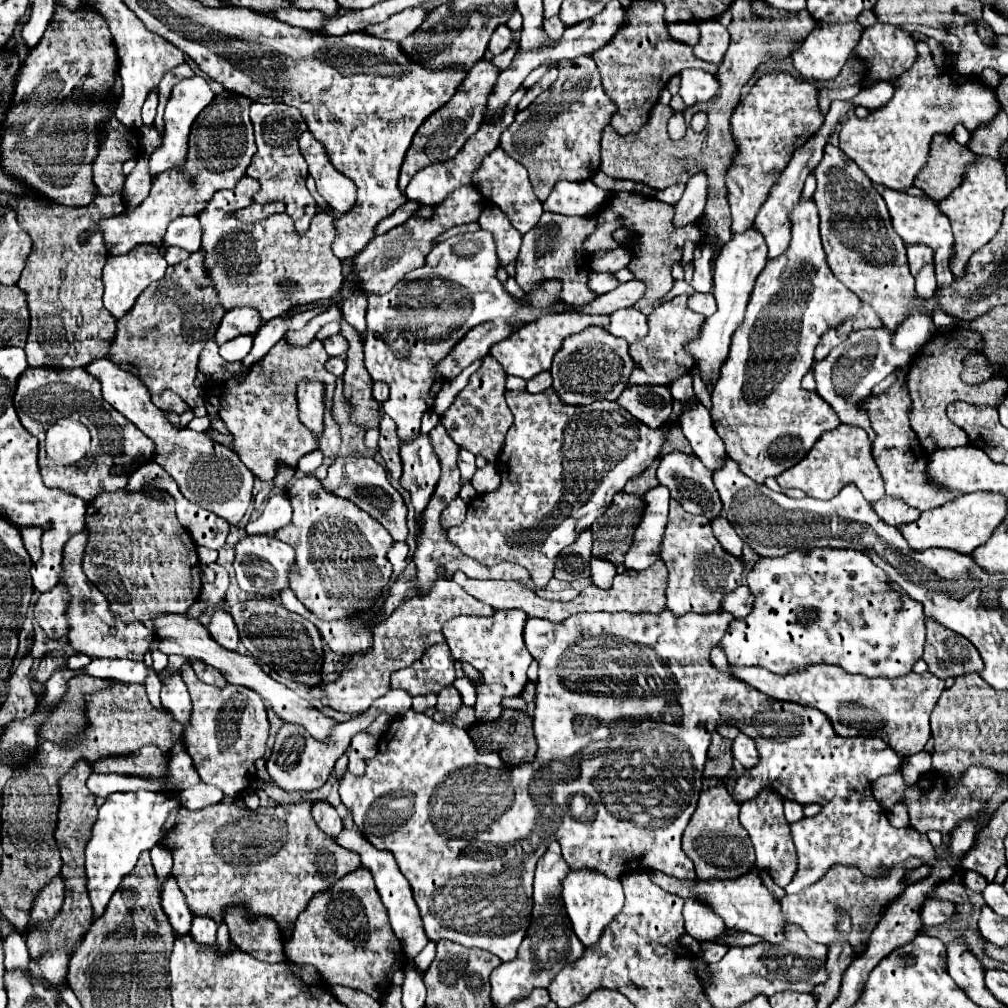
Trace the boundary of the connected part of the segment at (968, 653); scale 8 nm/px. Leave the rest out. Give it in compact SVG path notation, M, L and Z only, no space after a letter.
M927 619L927 641L921 659L927 665L933 665L933 661L963 661L965 665L973 665L973 671L977 673L983 667L973 643L969 643L959 633L943 627L935 619Z

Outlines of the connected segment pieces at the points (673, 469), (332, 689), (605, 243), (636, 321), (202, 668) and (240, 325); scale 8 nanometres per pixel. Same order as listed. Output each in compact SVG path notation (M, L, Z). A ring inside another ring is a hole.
M669 453L665 455L661 461L659 461L659 469L657 469L657 479L661 485L665 485L669 491L671 491L671 497L675 501L681 503L681 507L687 511L687 513L693 513L693 515L703 515L707 517L709 521L717 519L723 511L723 503L719 499L719 493L713 485L713 473L707 471L707 467L701 463L699 457L695 455L685 455L685 453Z
M441 575L435 581L435 587L431 589L429 595L403 601L387 621L379 623L373 629L373 645L365 653L357 653L351 657L351 661L345 665L339 681L327 683L325 690L318 686L313 687L311 689L312 696L316 699L321 699L324 695L329 697L331 709L343 711L349 715L367 711L377 697L381 697L389 691L391 673L417 661L429 645L445 643L445 637L441 635L443 623L447 619L463 615L463 613L465 615L491 615L493 609L489 605L469 597L455 581L449 581Z
M617 193L609 205L601 211L597 217L597 229L593 235L589 235L583 243L583 249L587 253L595 253L599 249L603 251L613 251L621 247L613 239L613 231L619 227L625 227L633 231L635 241L629 247L631 249L631 261L629 261L629 271L633 271L633 279L645 283L645 293L641 299L655 303L659 301L671 287L673 287L673 277L671 277L671 265L679 263L682 258L683 243L685 241L695 241L699 243L701 233L697 231L697 225L691 224L685 227L673 227L673 205L665 205L649 195L639 195L639 193Z
M635 307L617 309L609 315L609 333L621 337L629 343L635 343L647 335L647 317Z
M193 663L193 671L195 671L195 675L203 681L203 683L207 683L207 685L215 685L215 687L225 687L227 683L225 683L225 677L215 669L215 667L209 667L209 665L205 665L205 663Z
M241 307L241 309L231 309L225 313L221 327L215 333L215 343L223 345L229 339L235 339L239 335L251 335L255 337L261 327L263 327L263 319L259 315L257 309L253 307Z

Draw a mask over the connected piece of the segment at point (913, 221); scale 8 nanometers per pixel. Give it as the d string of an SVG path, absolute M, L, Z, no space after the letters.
M875 185L877 193L885 199L887 207L889 207L889 213L891 213L891 219L893 219L893 227L895 231L901 235L901 239L909 245L913 243L923 243L923 245L929 245L931 249L935 249L935 276L937 283L951 283L955 279L955 275L951 273L951 259L953 259L953 253L955 253L955 239L953 239L953 233L951 233L951 225L949 225L949 219L943 215L943 211L939 209L939 205L933 201L933 199L923 199L923 197L913 197L905 191L895 191L895 189L889 189L884 185Z

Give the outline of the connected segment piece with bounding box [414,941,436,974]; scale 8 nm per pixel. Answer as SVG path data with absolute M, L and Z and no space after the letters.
M429 941L427 945L424 947L422 952L420 952L415 958L414 963L417 966L418 971L422 974L429 968L433 959L436 955L436 943L433 941Z

